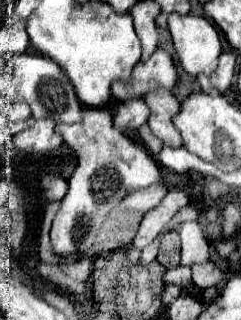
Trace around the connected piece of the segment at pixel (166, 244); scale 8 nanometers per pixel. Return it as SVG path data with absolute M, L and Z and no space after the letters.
M176 229L162 233L160 251L158 251L156 261L162 263L166 269L174 269L180 265L180 239L178 239Z

